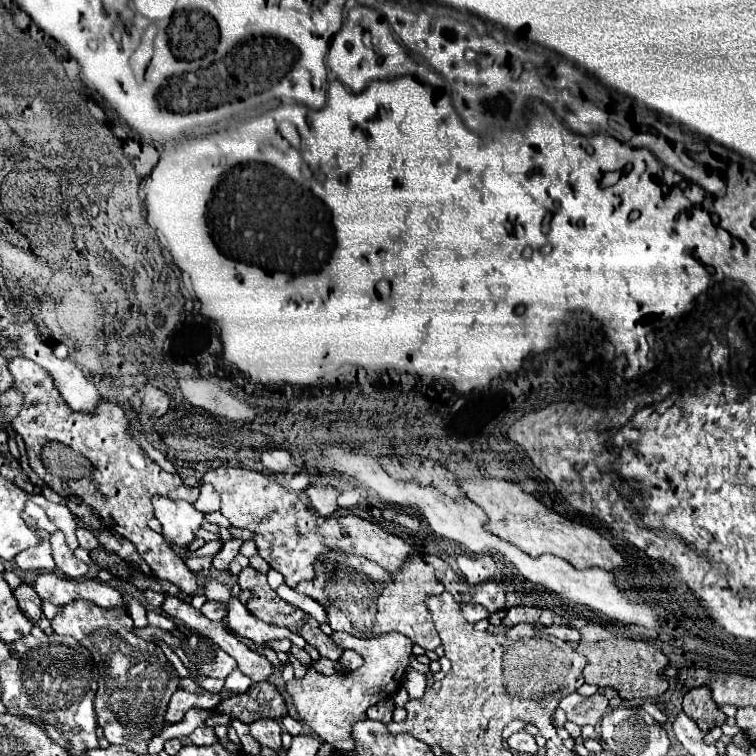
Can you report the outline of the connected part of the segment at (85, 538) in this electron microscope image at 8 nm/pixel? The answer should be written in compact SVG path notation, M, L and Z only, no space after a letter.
M77 527L77 539L79 539L79 545L85 547L85 549L95 549L99 543L95 539L95 535L89 531L89 529L83 529L83 527Z

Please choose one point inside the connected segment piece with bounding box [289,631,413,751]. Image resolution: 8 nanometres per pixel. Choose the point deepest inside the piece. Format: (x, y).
(348, 694)

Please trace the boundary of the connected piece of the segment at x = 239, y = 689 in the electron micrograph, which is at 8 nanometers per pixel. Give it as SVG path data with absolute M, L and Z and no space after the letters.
M235 669L227 679L225 679L225 685L223 685L223 691L225 695L221 695L221 701L225 701L229 695L241 695L243 691L247 691L251 685L251 679L247 675L243 675L239 669Z

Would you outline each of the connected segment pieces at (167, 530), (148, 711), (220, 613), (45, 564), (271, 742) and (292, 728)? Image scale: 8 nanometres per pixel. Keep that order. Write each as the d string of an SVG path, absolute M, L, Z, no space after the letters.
M155 495L153 507L155 517L163 527L163 537L169 545L185 549L195 541L195 531L203 521L203 513L199 513L191 503Z
M71 601L51 619L57 635L71 635L93 655L99 669L99 689L95 695L97 721L111 745L123 745L137 755L147 753L149 741L167 725L165 711L171 695L179 689L177 671L153 641L133 633L133 619L121 607L101 609L91 601Z
M207 601L203 607L201 607L201 613L205 615L205 617L209 617L209 619L225 619L227 617L227 609L225 609L225 605L221 605L219 601Z
M41 541L39 545L35 547L29 547L29 549L23 549L17 557L15 557L17 565L23 569L23 571L29 571L29 569L39 569L39 571L53 571L55 569L55 561L53 561L53 555L51 555L51 545L49 541Z
M257 719L251 725L251 735L261 743L271 749L281 749L281 725L275 719Z
M289 715L281 719L281 725L283 725L283 729L285 729L287 733L291 733L293 737L295 737L295 735L301 735L301 733L303 733L303 725L301 725L297 719L289 717Z

